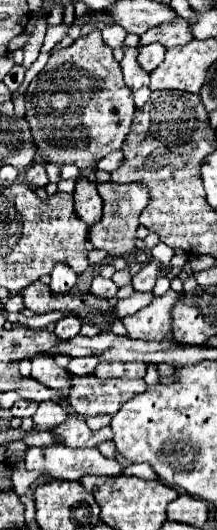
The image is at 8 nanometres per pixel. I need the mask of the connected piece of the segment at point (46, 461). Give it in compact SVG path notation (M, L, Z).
M65 445L29 447L25 451L25 469L43 471L49 477L65 481L81 481L85 475L119 477L123 465L115 459L105 459L95 447L93 449L69 449Z

